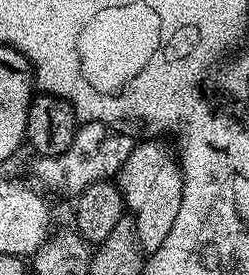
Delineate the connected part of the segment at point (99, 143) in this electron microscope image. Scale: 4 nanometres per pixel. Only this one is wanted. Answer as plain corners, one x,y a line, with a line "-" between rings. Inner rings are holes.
98,120
82,123
71,146
67,146
63,154
37,156
34,159
33,172
38,180
36,183
42,189
50,188
53,192
66,192
73,198
95,182
116,177
123,162
127,162
127,154
131,154
131,150
135,147
135,140
119,129
120,127
104,124

